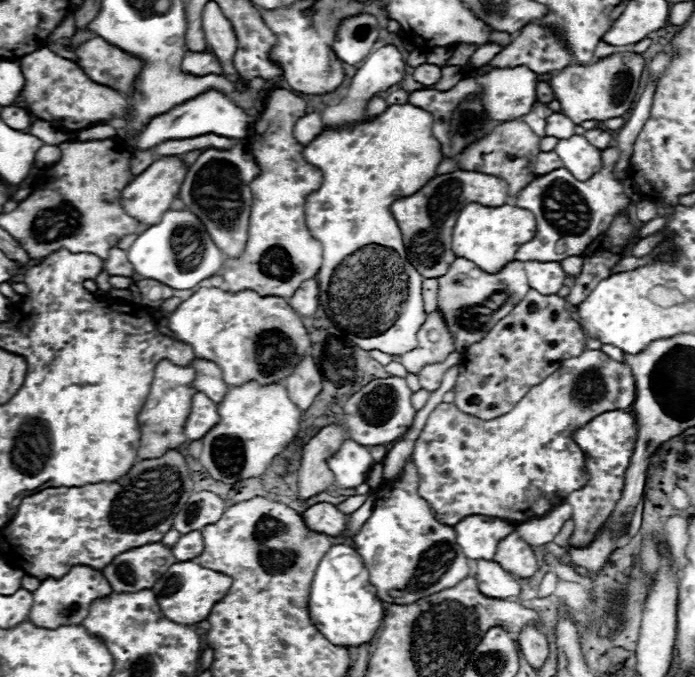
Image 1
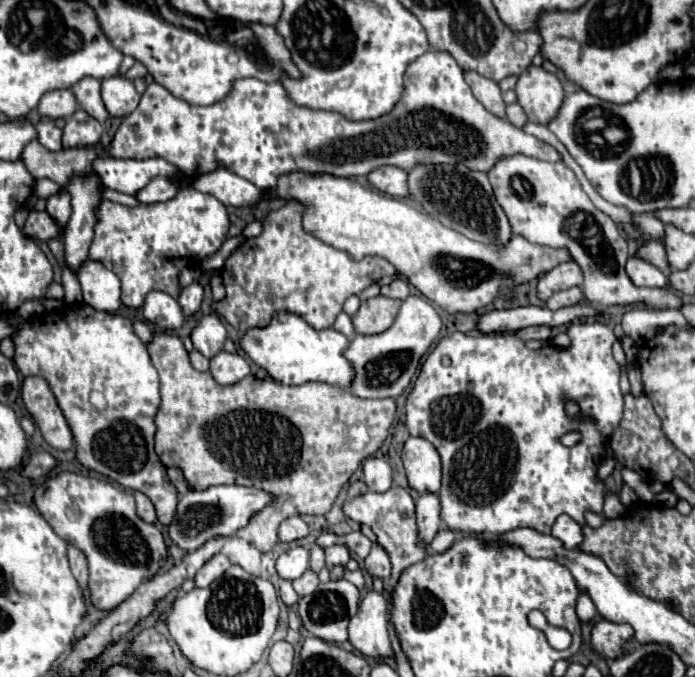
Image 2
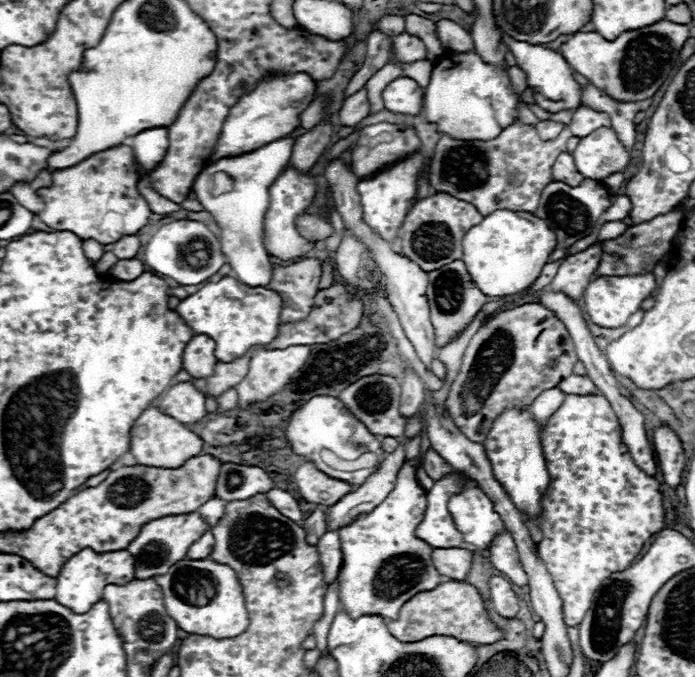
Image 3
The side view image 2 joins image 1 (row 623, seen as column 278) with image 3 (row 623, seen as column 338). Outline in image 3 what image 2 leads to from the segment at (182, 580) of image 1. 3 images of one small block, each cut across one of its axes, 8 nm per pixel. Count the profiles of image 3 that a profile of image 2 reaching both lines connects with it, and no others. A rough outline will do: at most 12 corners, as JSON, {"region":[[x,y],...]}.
{"region":[[176,562],[154,578],[188,634],[234,638],[250,624],[230,566]]}

